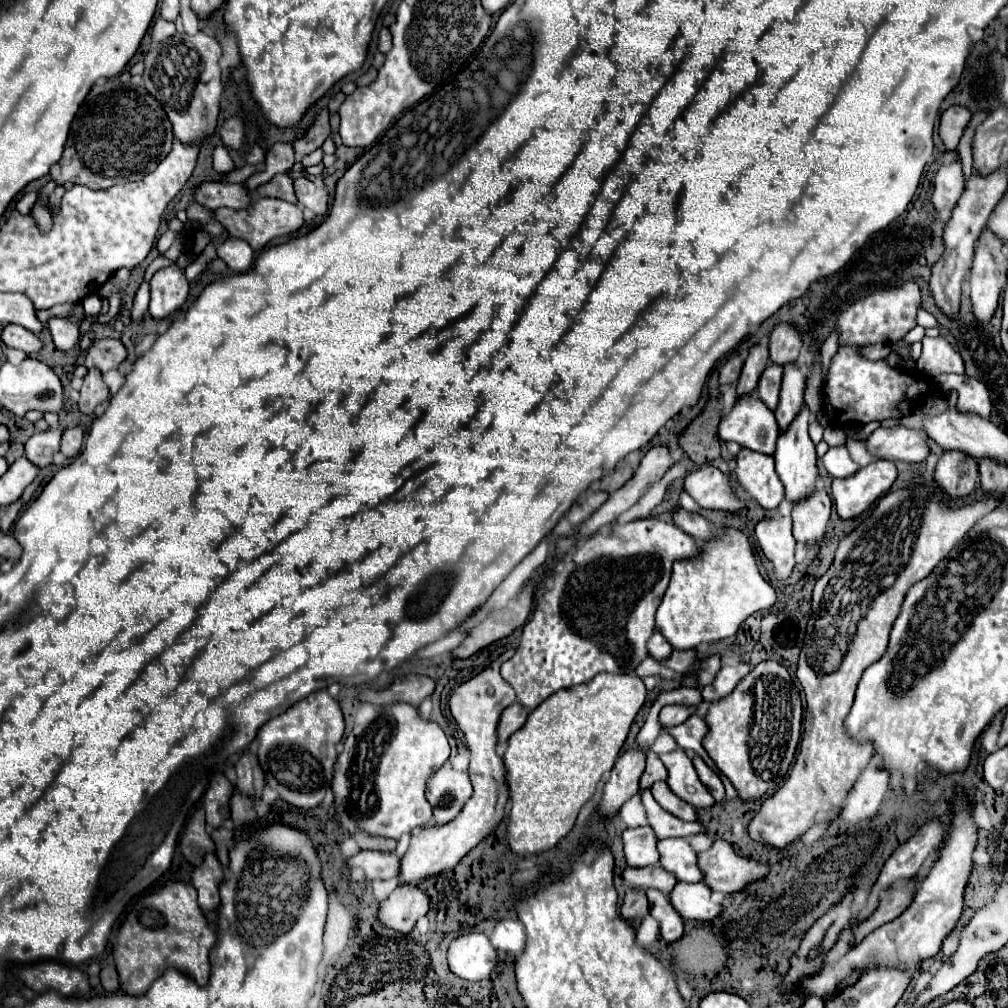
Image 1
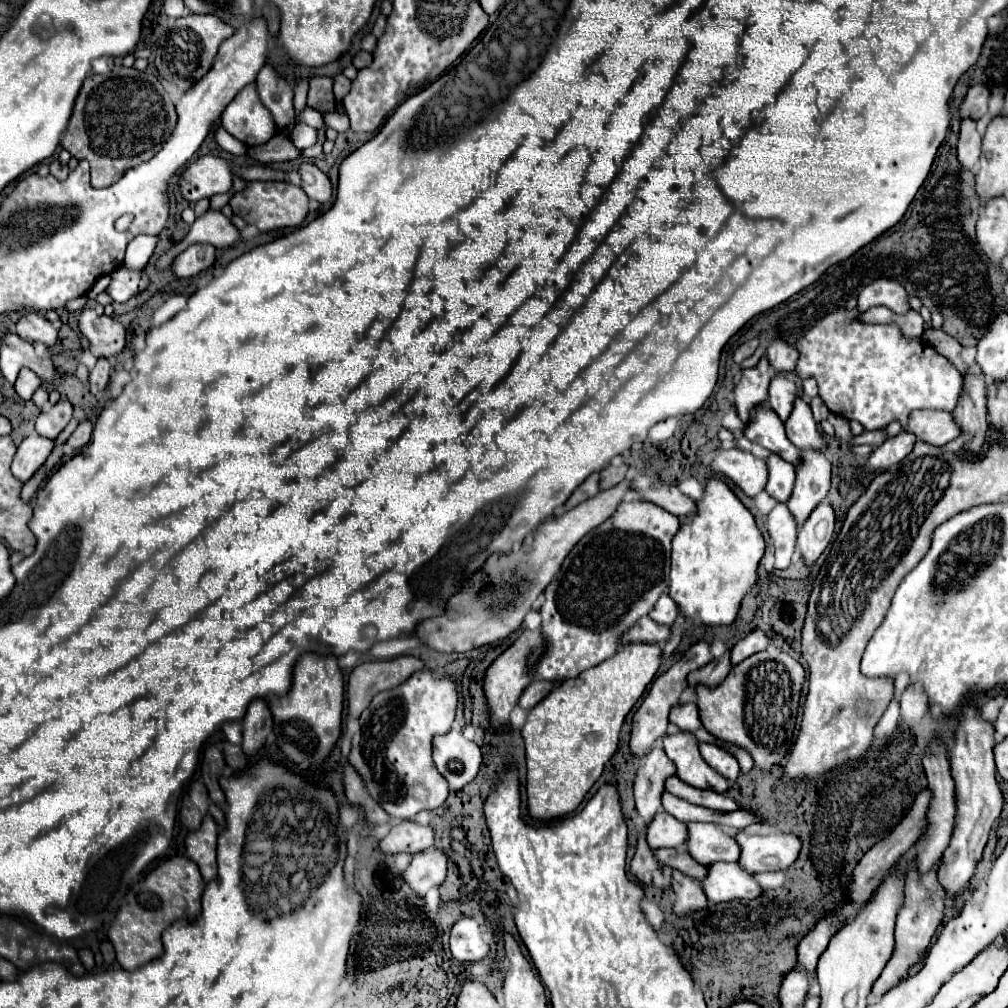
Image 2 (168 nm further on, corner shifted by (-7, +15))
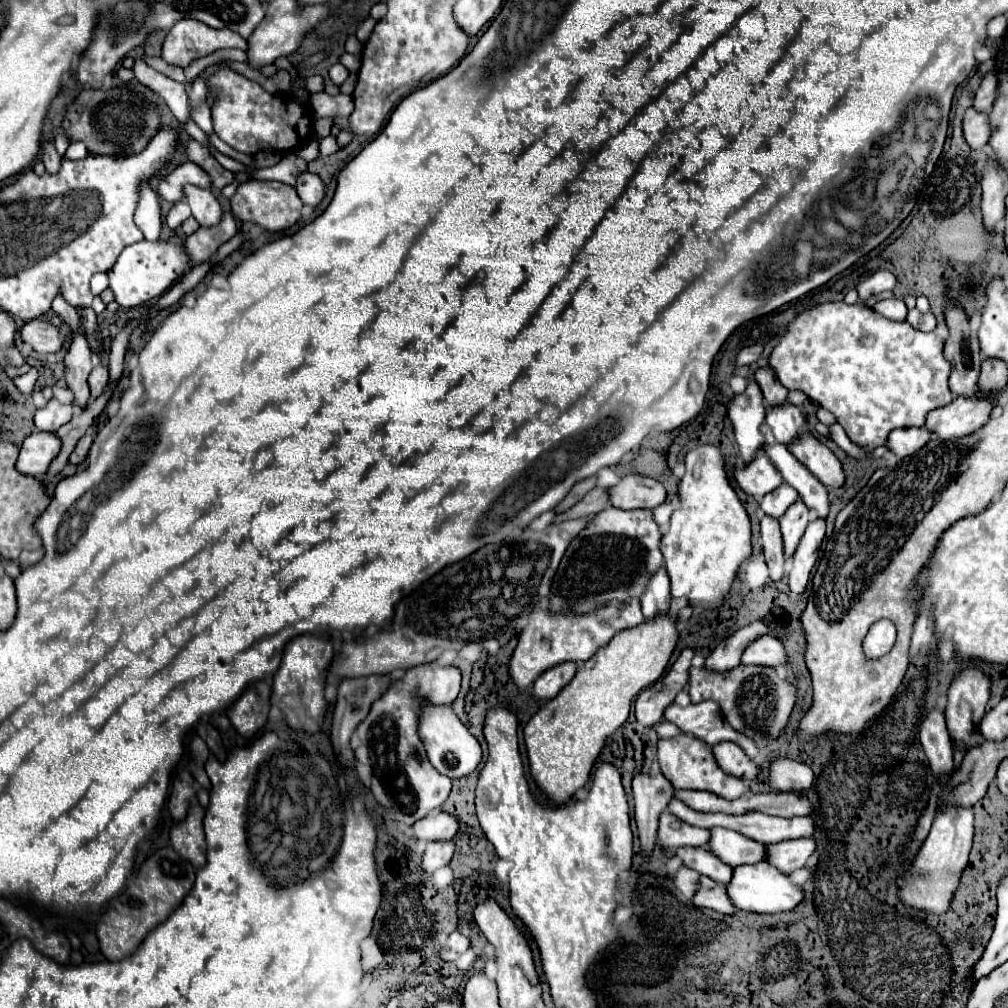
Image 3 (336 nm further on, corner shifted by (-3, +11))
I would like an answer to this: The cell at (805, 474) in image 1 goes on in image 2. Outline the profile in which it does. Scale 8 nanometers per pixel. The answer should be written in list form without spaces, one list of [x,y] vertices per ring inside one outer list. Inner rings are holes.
[[[804,451],[802,463],[796,465],[796,485],[788,499],[788,509],[800,527],[818,507],[830,489],[830,463],[820,451]]]

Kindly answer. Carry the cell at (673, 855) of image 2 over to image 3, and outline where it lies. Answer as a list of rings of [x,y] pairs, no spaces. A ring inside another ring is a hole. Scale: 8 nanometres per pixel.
[[[680,847],[674,851],[676,857],[682,859],[682,863],[694,871],[698,871],[700,875],[706,875],[710,879],[714,879],[716,883],[726,883],[730,881],[730,873],[732,867],[718,861],[718,857],[714,857],[710,851],[706,851],[704,847],[692,849],[692,847]]]

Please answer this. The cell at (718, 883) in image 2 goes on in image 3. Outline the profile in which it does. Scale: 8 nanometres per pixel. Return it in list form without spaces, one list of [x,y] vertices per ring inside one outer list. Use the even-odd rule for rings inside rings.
[[[754,863],[754,865],[740,865],[732,869],[732,879],[726,885],[726,893],[730,901],[742,909],[742,911],[752,911],[752,913],[780,913],[780,911],[790,911],[802,901],[802,889],[792,885],[784,873],[778,873],[772,865]]]

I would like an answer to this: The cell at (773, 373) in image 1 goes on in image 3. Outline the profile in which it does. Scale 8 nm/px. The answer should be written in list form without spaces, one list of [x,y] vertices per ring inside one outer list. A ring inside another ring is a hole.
[[[792,403],[770,407],[766,413],[766,423],[770,425],[776,441],[784,445],[788,445],[788,441],[792,441],[802,429],[806,429],[806,419],[802,411]]]

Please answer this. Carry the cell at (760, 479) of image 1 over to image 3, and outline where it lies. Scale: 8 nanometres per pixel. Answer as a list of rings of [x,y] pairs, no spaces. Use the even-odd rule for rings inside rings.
[[[782,483],[778,489],[764,495],[764,499],[760,503],[760,509],[764,513],[780,519],[786,513],[788,505],[792,505],[792,501],[796,501],[796,497],[798,497],[798,491],[794,487],[790,487],[788,483]]]

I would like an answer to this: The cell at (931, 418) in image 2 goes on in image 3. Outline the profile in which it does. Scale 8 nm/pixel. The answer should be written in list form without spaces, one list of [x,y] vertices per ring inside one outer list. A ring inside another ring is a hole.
[[[956,397],[950,405],[930,411],[924,427],[942,441],[958,439],[974,433],[980,425],[984,425],[990,417],[990,411],[990,397]]]

